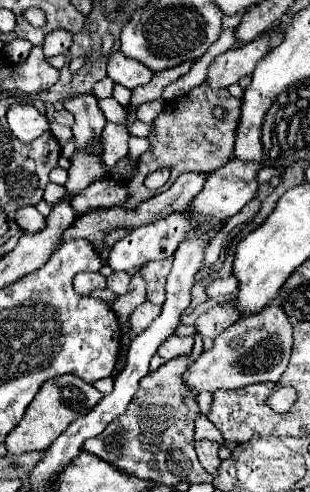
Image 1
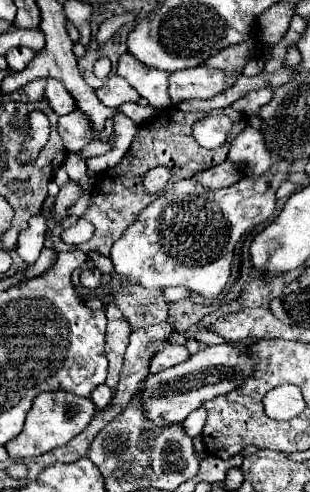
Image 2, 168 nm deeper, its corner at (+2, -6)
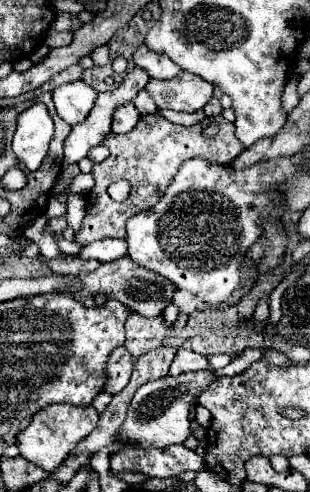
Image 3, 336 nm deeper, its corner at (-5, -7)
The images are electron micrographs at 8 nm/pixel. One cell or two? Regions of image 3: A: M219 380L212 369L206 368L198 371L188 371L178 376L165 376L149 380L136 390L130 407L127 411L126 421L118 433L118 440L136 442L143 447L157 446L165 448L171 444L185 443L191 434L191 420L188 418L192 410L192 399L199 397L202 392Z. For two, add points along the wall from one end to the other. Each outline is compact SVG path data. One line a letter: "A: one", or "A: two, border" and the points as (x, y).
A: one

